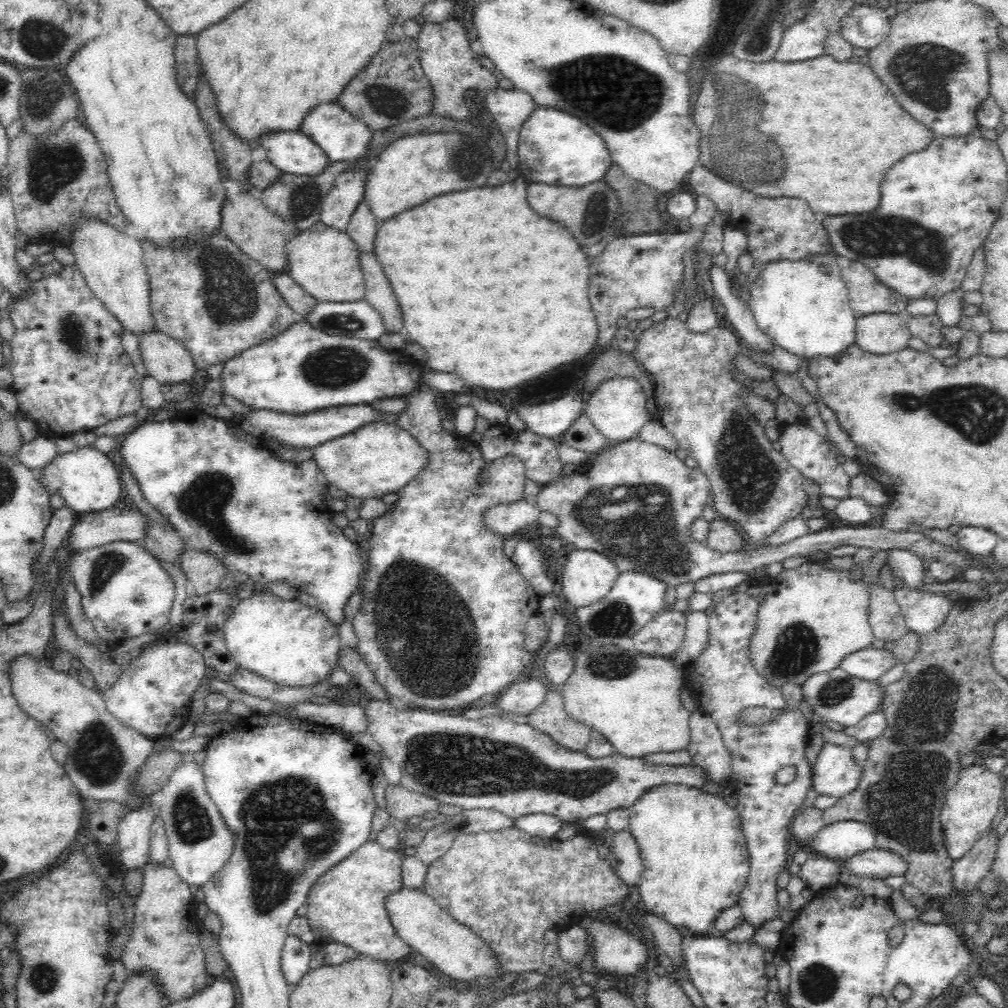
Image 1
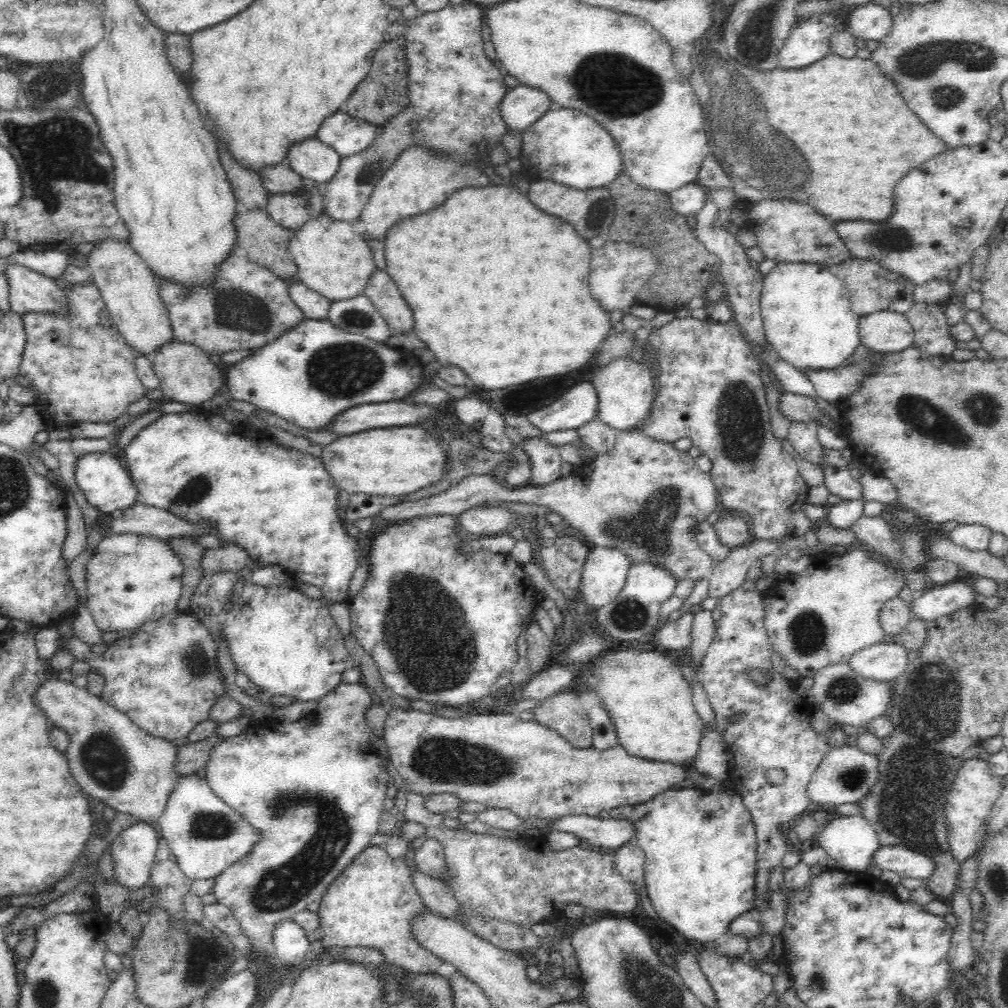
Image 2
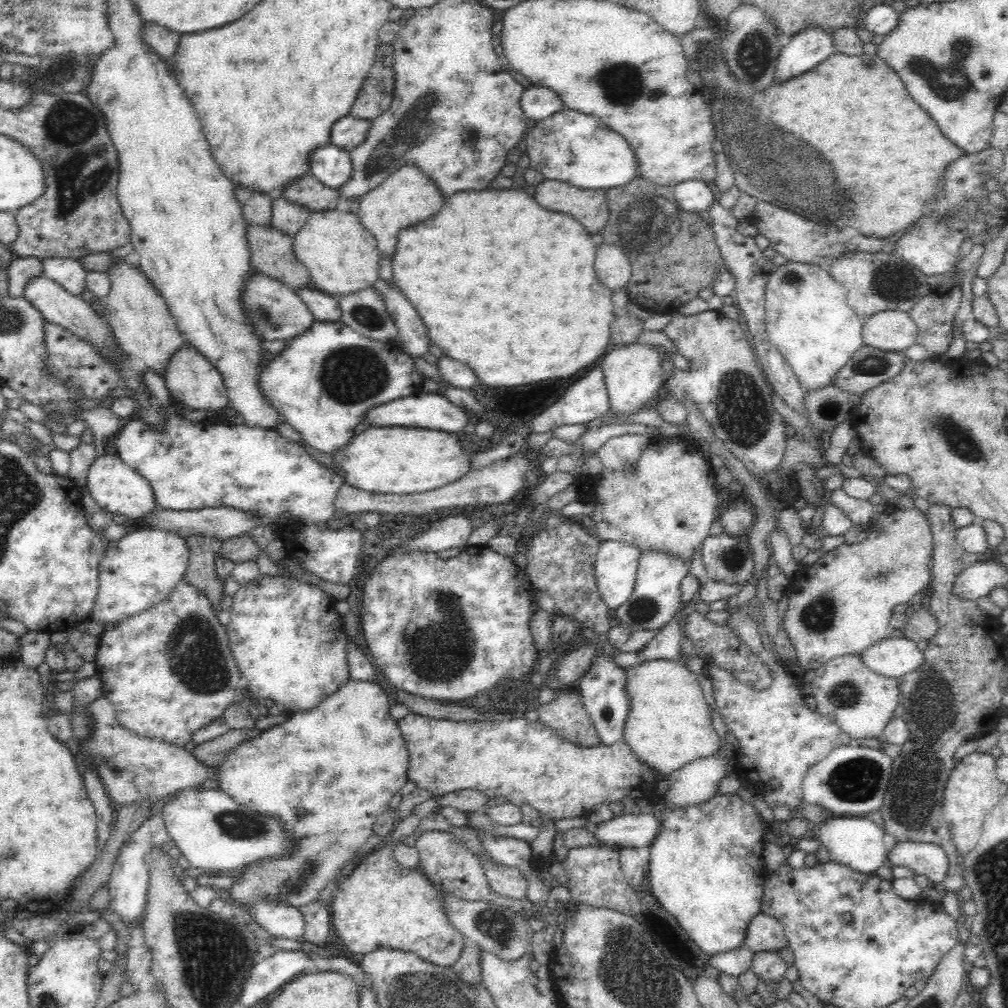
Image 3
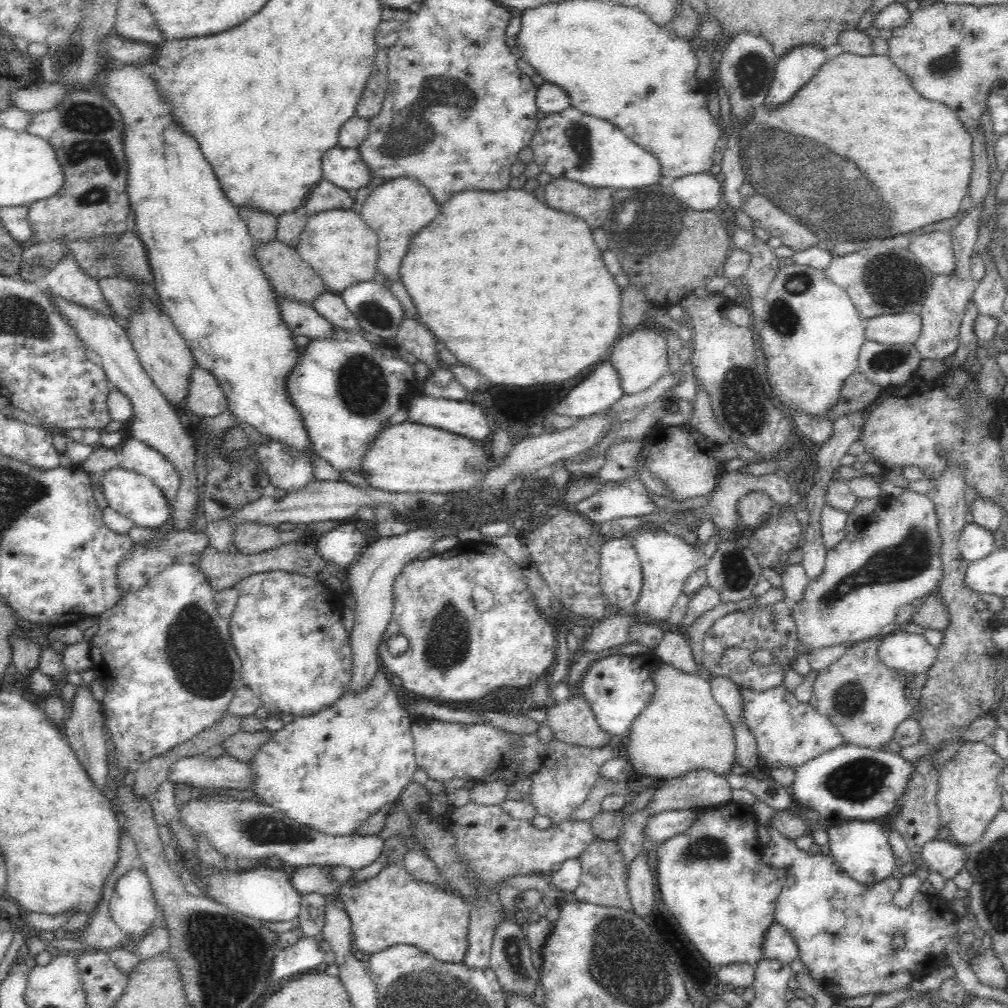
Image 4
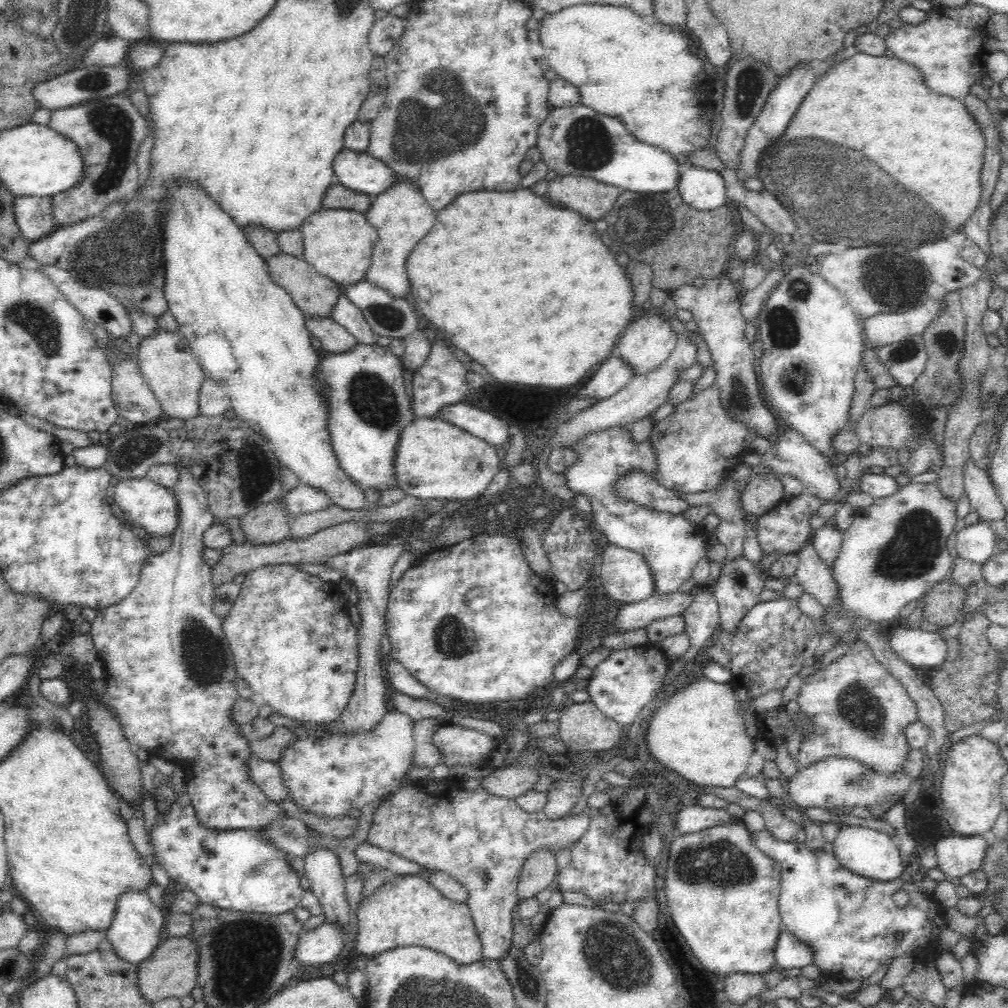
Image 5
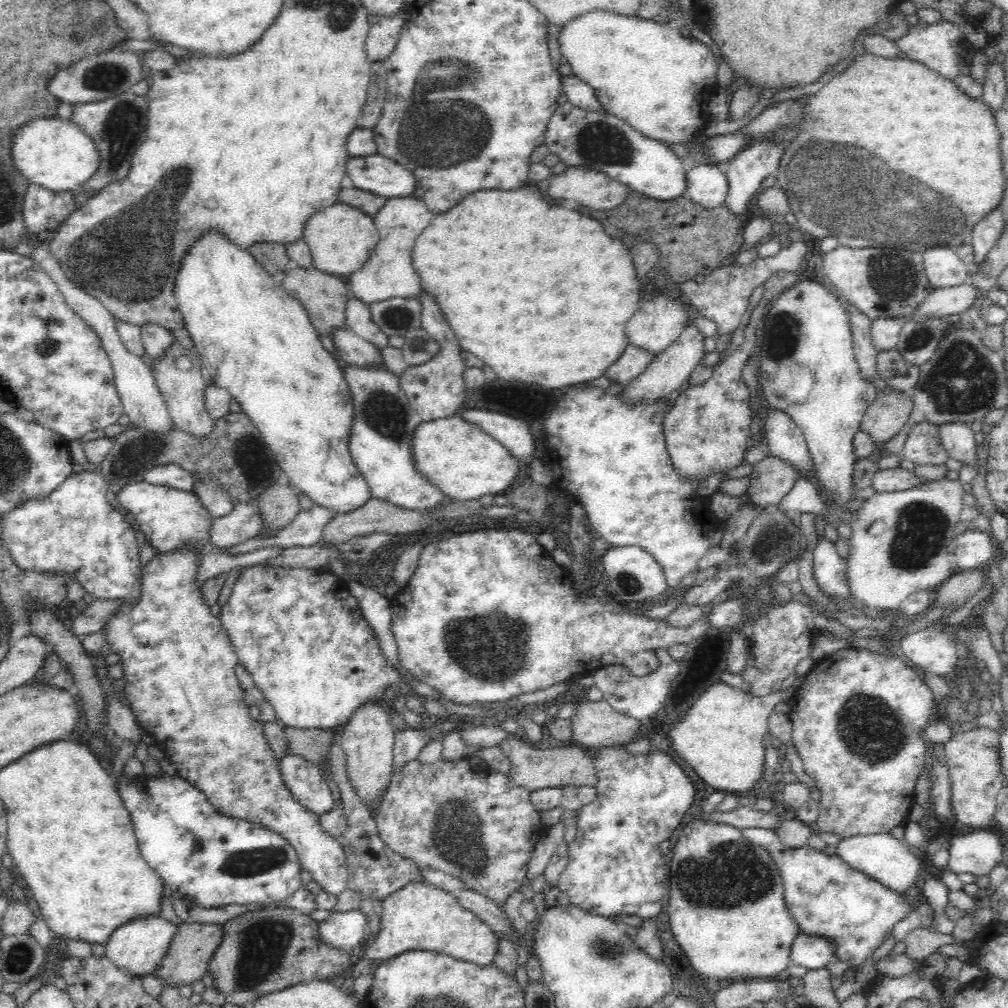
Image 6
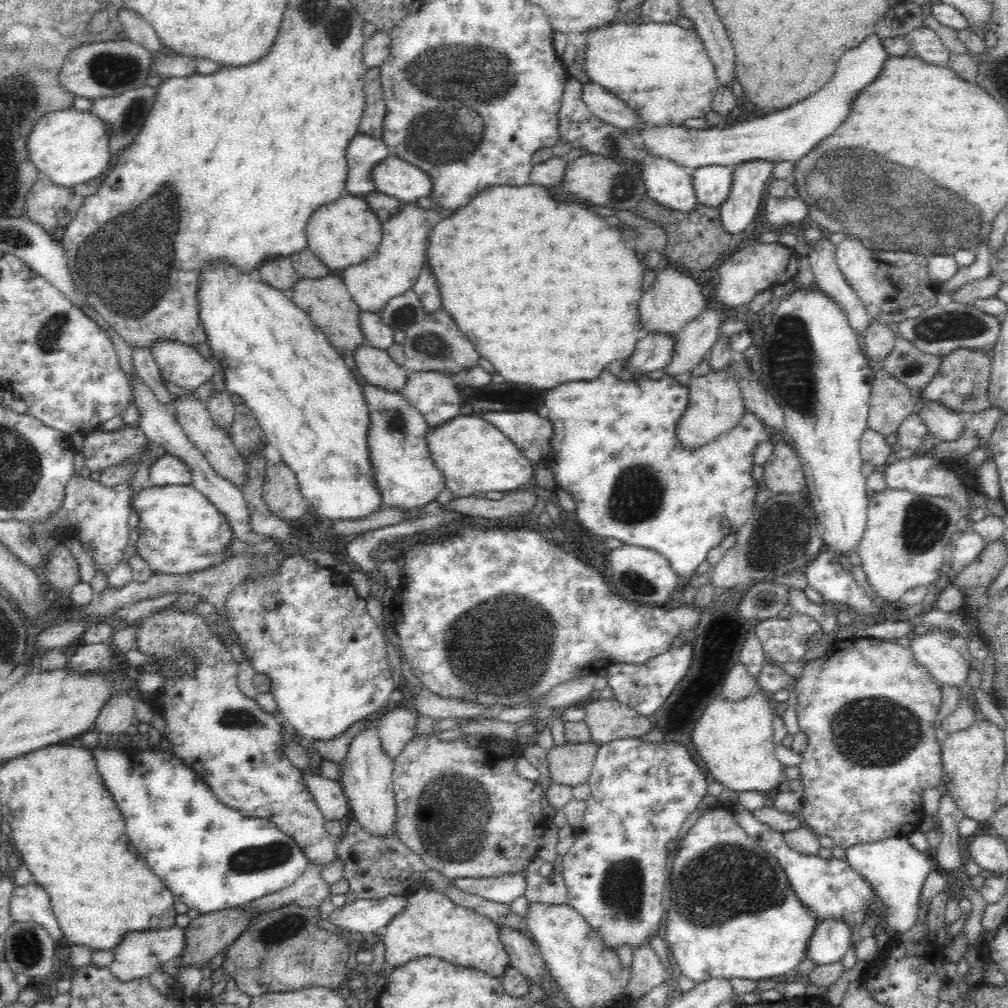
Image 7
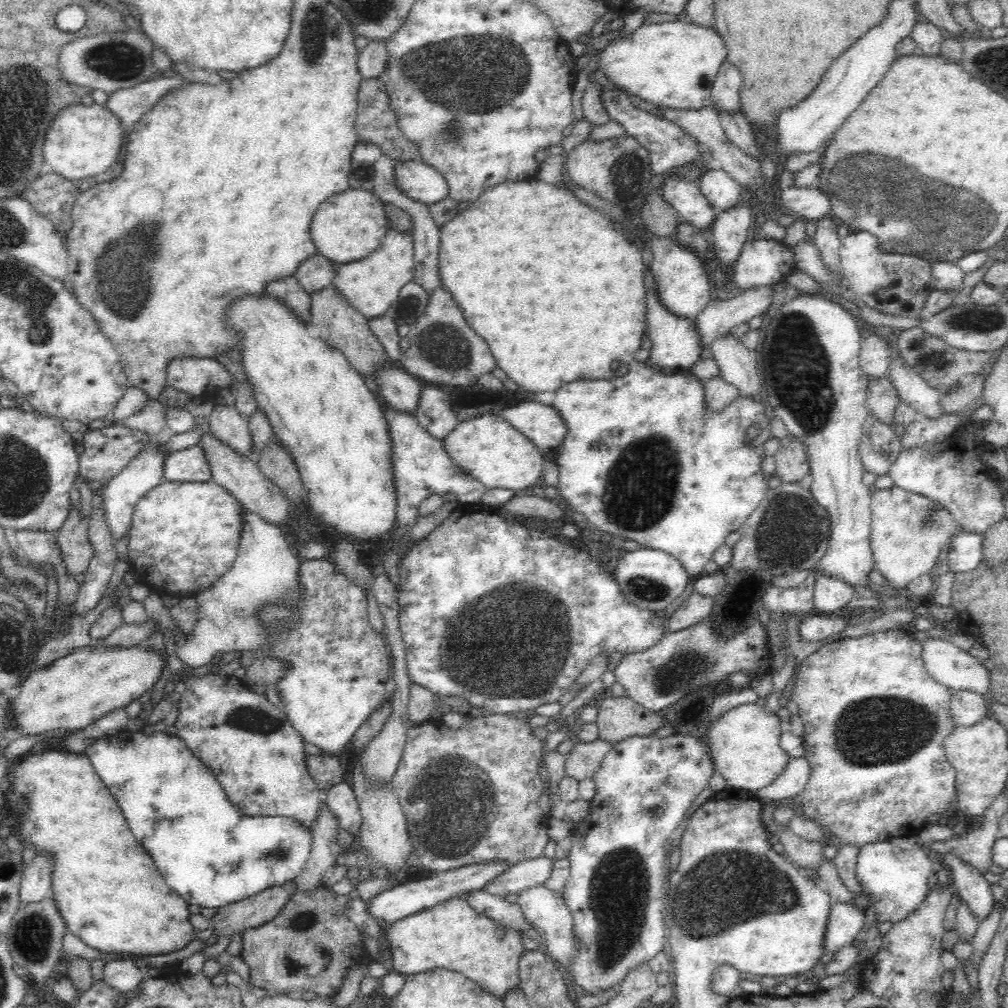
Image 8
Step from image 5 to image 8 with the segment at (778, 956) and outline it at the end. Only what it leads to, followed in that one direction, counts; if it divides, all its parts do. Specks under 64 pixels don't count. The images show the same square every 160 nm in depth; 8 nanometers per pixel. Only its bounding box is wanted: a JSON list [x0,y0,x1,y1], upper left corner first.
[822,904,865,954]

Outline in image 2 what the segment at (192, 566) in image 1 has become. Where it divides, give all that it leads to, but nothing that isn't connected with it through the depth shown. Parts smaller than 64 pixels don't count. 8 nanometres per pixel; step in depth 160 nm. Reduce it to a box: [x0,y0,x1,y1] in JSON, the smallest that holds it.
[200,545,249,575]

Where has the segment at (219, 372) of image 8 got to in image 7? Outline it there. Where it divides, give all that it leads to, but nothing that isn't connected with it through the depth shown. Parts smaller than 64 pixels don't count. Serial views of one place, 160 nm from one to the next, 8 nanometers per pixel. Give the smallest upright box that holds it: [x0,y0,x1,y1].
[149,338,218,392]

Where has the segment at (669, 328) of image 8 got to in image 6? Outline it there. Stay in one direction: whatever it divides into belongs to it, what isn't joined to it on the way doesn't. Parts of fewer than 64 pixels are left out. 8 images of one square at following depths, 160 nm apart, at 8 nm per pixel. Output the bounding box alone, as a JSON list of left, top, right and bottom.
[602,344,654,385]

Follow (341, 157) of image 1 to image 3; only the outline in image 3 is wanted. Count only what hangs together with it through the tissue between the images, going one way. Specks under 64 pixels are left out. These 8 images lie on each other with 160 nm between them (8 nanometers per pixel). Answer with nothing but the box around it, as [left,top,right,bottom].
[328,114,370,151]

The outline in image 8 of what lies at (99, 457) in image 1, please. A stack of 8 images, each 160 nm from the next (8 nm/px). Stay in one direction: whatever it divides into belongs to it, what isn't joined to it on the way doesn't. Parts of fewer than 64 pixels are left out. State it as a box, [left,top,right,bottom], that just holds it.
[127,478,243,596]

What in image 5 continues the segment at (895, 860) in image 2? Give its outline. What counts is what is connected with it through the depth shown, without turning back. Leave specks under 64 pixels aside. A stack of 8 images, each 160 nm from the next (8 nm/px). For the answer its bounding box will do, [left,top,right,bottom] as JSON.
[934,834,986,879]

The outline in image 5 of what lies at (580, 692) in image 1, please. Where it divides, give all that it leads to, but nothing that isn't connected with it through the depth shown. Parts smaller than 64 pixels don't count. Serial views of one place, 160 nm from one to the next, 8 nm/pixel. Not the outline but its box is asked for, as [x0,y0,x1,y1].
[644,676,754,786]

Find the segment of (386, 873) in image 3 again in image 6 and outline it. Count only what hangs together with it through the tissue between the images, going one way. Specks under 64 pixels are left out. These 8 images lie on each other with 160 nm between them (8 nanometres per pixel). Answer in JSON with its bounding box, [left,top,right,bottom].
[360,880,498,966]

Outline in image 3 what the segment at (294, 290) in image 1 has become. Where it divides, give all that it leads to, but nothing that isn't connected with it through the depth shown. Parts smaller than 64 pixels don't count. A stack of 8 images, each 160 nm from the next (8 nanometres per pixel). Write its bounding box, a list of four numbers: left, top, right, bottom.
[295,286,340,322]

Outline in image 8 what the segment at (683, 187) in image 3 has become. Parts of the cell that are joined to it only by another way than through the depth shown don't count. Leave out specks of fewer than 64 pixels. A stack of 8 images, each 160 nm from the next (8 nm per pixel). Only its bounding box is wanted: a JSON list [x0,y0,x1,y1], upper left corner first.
[697,167,743,215]

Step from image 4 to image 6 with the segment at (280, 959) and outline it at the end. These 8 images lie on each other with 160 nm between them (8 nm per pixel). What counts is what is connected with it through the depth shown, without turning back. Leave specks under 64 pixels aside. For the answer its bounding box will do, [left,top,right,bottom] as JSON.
[317,910,366,952]

